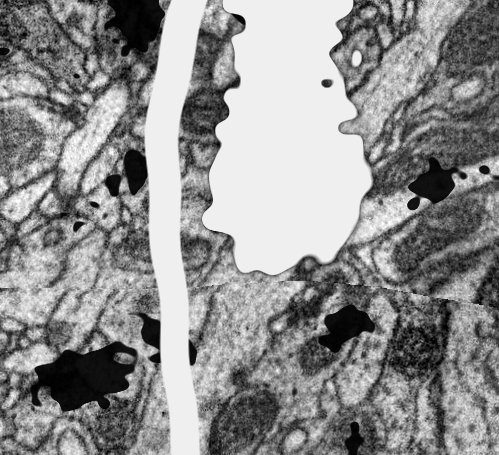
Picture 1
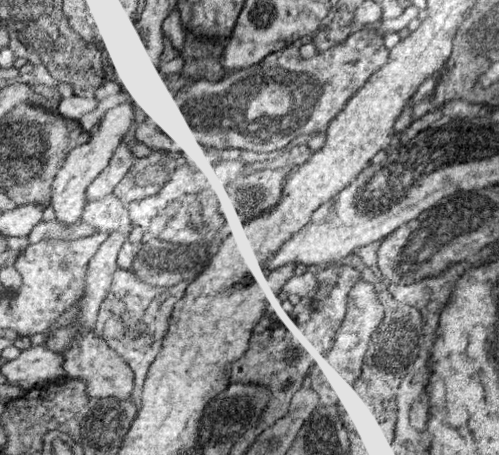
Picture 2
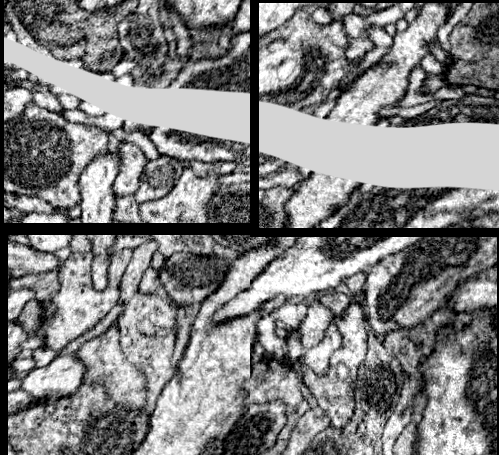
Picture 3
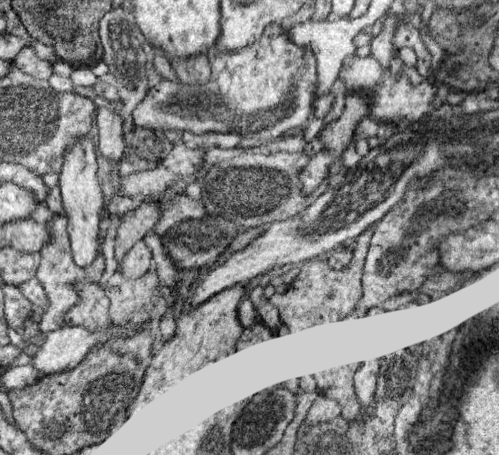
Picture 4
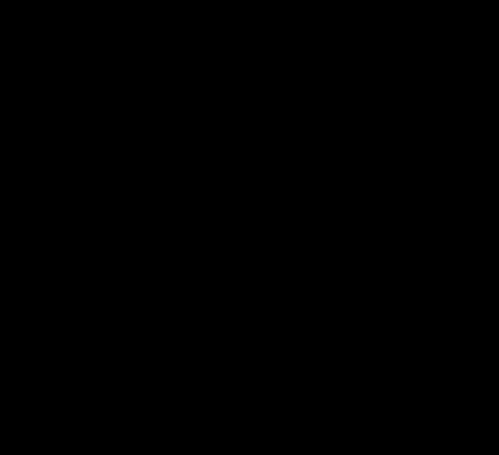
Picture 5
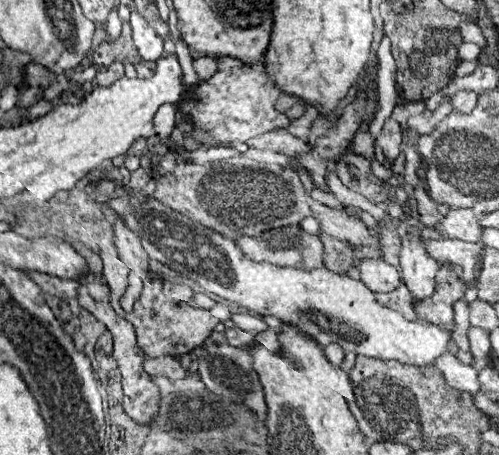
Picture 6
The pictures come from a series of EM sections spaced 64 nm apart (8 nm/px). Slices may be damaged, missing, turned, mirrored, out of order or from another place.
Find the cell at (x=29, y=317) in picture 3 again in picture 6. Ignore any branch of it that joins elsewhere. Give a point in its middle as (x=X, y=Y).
(x=483, y=316)

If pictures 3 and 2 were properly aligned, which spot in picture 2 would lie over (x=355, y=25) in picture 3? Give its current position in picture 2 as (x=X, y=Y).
(x=349, y=51)

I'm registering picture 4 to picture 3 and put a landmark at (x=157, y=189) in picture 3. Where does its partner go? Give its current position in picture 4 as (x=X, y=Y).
(x=145, y=161)

